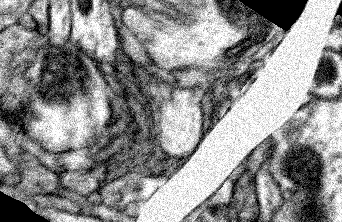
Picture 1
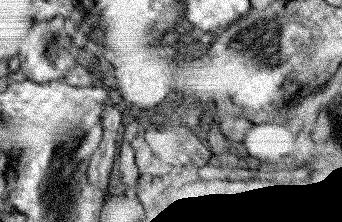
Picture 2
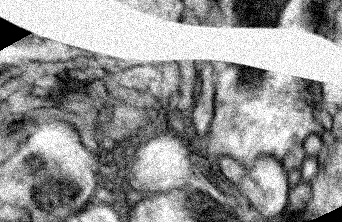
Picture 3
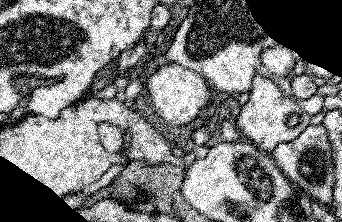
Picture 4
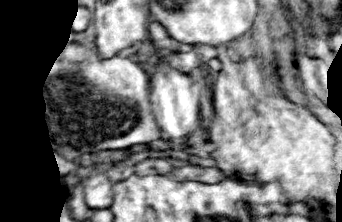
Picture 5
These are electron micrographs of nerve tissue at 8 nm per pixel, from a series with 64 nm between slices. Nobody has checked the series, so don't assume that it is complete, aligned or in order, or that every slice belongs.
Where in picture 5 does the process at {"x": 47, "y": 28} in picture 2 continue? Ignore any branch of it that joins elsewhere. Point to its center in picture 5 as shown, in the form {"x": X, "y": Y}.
{"x": 98, "y": 192}

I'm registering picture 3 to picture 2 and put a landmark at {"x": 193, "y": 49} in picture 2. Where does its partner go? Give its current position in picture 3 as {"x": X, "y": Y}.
{"x": 114, "y": 182}

